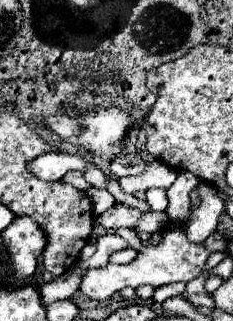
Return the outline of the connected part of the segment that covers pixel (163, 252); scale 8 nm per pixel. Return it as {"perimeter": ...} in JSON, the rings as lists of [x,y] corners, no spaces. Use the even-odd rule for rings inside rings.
{"perimeter":[[[172,223],[166,227],[166,231],[162,233],[162,240],[157,245],[152,245],[149,241],[143,244],[143,249],[136,255],[134,261],[130,261],[128,265],[114,265],[108,263],[106,267],[98,267],[98,269],[90,269],[84,275],[84,281],[80,285],[80,291],[84,295],[88,295],[90,299],[98,299],[104,301],[108,297],[112,297],[116,291],[122,291],[124,287],[138,287],[138,285],[154,285],[154,287],[162,287],[168,283],[178,283],[178,281],[192,281],[194,277],[198,277],[202,273],[202,267],[210,255],[210,251],[206,251],[202,245],[198,243],[190,243],[186,239],[186,229],[182,223]]]}

